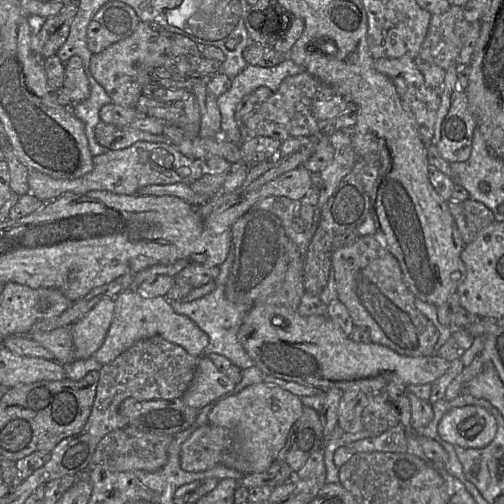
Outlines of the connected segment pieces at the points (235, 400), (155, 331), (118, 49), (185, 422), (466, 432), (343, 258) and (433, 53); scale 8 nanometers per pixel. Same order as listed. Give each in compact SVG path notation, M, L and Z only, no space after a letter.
M257 383L215 402L208 414L209 423L224 427L239 440L239 453L226 453L221 464L244 475L265 472L284 447L290 429L301 417L304 405L297 395L272 383Z
M129 288L115 298L114 316L101 347L92 355L102 365L115 360L136 342L160 336L183 347L190 355L199 358L209 343L208 335L188 316L178 314L165 296L148 297L136 288Z
M140 20L130 36L93 54L89 66L92 76L106 90L112 103L135 108L143 88L163 79L156 76L156 68L165 67L172 75L186 75L197 71L201 58L200 46L187 36L167 30L155 22Z
M182 398L172 400L125 399L119 413L128 425L142 432L174 435L189 428L196 420L199 409L190 407Z
M467 405L448 410L437 426L442 440L462 448L486 447L495 437L496 420L486 409Z
M375 234L359 237L351 245L332 251L331 264L335 274L337 298L346 306L354 325L368 328L371 342L385 345L405 356L419 357L435 354L434 346L439 331L432 321L416 308L415 296L403 280L399 262Z
M451 5L446 12L431 15L418 60L435 64L444 70L457 67L469 29L470 23L460 6Z

